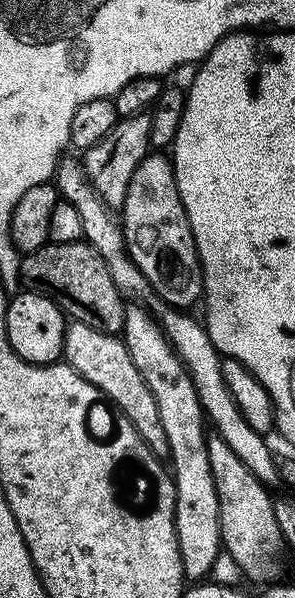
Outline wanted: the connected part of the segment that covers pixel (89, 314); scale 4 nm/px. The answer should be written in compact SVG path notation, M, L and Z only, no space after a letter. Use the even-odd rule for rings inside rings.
M45 241L21 258L20 279L28 282L25 284L29 288L53 299L69 320L94 325L94 329L111 335L120 335L123 332L124 318L128 312L125 296L118 285L114 285L114 277L110 277L110 269L102 253L98 253L98 249L94 249L87 241Z

